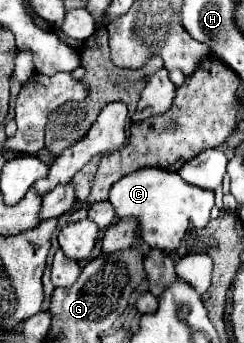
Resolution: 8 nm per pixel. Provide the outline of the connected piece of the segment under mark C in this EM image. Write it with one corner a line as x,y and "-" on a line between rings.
141,168
113,184
113,188
109,190
109,202
113,204
117,218
137,220
139,234
145,244
163,252
173,252
191,230
201,230
207,226
215,198
209,190
189,186
177,172
165,172
161,168

